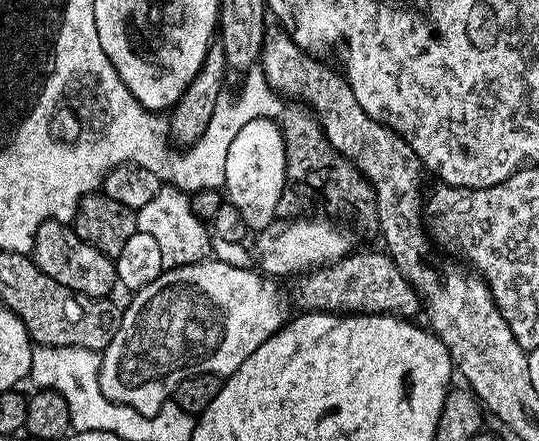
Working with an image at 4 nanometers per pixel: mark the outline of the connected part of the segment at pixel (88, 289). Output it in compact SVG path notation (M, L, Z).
M47 219L37 229L35 244L29 254L35 260L37 269L45 273L45 277L53 277L57 285L65 285L65 289L76 291L79 295L106 299L112 294L111 290L116 290L115 261L105 253L93 249L93 245L81 241L74 226Z

